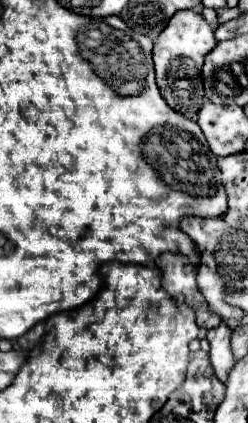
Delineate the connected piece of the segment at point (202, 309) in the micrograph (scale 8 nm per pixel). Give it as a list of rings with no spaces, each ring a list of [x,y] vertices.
[[[162,253],[156,259],[156,265],[158,265],[158,269],[162,269],[164,291],[172,293],[173,297],[184,294],[186,303],[196,312],[198,326],[208,330],[218,327],[221,318],[209,310],[208,304],[198,288],[194,261],[184,257],[182,253]]]

